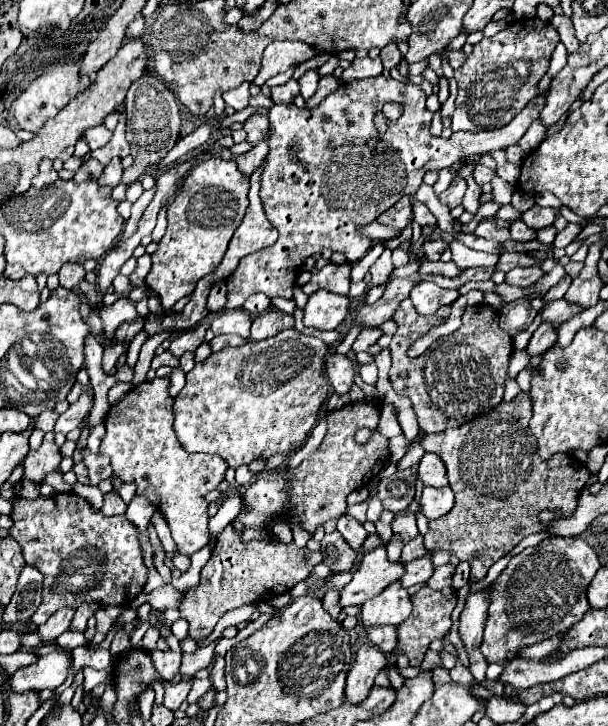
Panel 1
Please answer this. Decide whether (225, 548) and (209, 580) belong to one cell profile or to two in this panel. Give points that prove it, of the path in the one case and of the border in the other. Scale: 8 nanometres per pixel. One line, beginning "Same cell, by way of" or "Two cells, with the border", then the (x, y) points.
Same cell, by way of (216, 560), (217, 575)

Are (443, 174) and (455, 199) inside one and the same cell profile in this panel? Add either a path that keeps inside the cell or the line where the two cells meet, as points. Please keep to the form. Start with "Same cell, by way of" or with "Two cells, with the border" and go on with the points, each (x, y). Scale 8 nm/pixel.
Two cells, with the border (437, 195), (441, 192), (444, 192), (448, 188), (448, 185), (450, 185), (450, 183), (454, 180), (454, 177), (456, 175)

